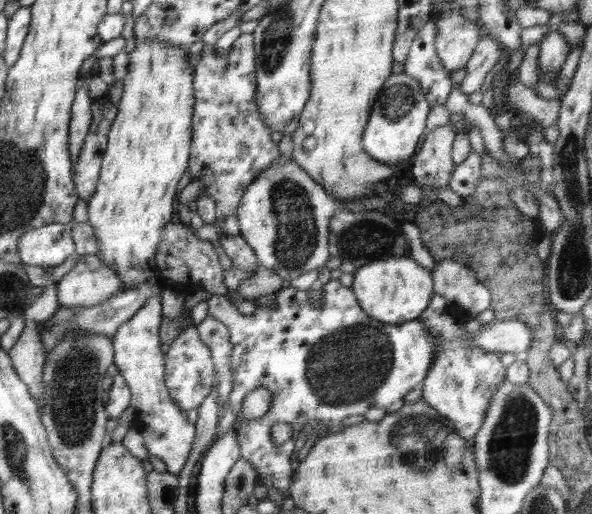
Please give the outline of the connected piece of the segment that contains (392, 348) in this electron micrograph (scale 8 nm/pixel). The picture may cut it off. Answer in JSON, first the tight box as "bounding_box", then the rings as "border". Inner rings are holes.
{"bounding_box":[207,280,440,498],"border":[[[330,280],[326,284],[321,286],[321,291],[323,294],[323,301],[321,305],[315,308],[314,305],[310,304],[308,301],[308,291],[303,291],[300,289],[287,288],[277,290],[276,298],[274,303],[269,307],[263,307],[258,304],[252,315],[241,314],[237,309],[237,304],[232,304],[228,298],[224,295],[211,295],[207,299],[209,306],[208,315],[220,322],[223,322],[228,328],[230,334],[230,343],[232,343],[232,350],[229,356],[229,361],[231,364],[231,372],[233,372],[233,385],[232,392],[228,395],[227,401],[230,402],[230,408],[233,410],[234,414],[239,414],[241,412],[241,404],[243,400],[250,394],[250,391],[261,386],[262,388],[267,388],[272,393],[271,403],[269,410],[266,411],[260,418],[251,420],[247,422],[247,425],[242,425],[236,433],[236,440],[238,441],[240,447],[241,458],[246,459],[248,462],[252,463],[252,466],[258,471],[260,478],[266,482],[268,486],[277,488],[284,496],[284,498],[289,497],[291,494],[291,484],[293,482],[293,472],[292,471],[292,460],[290,456],[294,454],[294,444],[297,439],[297,435],[301,432],[302,427],[311,420],[324,419],[328,422],[337,422],[348,418],[348,416],[358,416],[365,415],[372,406],[376,407],[386,407],[392,402],[403,399],[410,390],[412,390],[417,385],[422,385],[423,380],[426,378],[430,367],[433,365],[433,360],[435,359],[437,353],[438,344],[440,344],[440,339],[438,335],[434,335],[434,331],[430,331],[428,327],[420,321],[420,319],[414,319],[413,321],[403,322],[400,325],[388,325],[384,324],[382,321],[372,320],[362,307],[358,304],[356,295],[353,293],[351,287],[342,286],[338,280]],[[278,422],[284,422],[284,424],[290,424],[292,426],[293,434],[290,439],[285,441],[283,444],[276,445],[272,441],[272,426],[278,424]]]}

